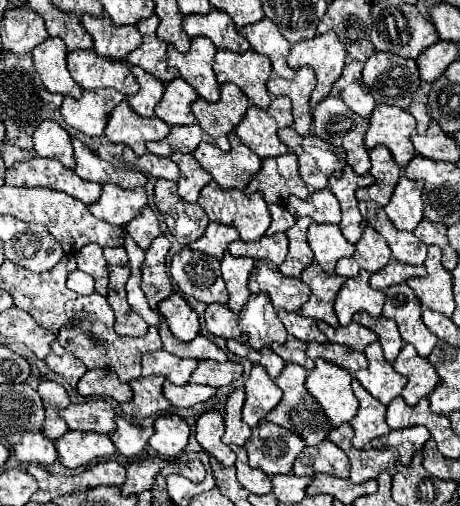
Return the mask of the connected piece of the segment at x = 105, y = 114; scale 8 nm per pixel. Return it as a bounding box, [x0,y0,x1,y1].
[61,89,123,137]

